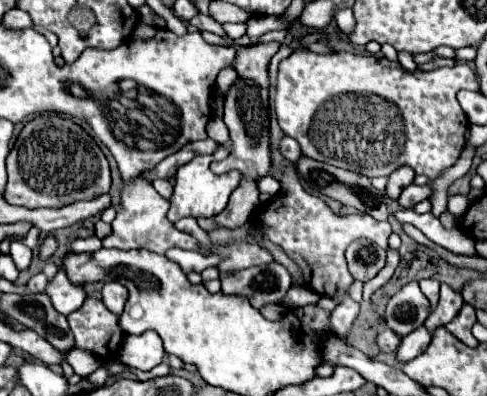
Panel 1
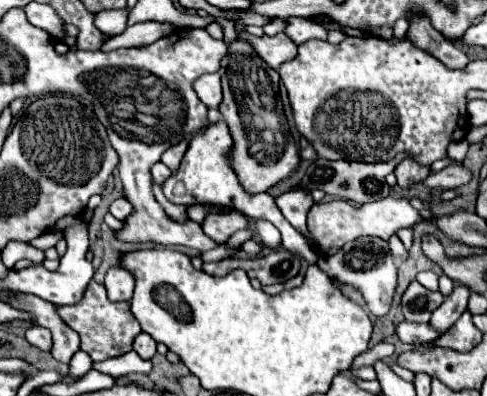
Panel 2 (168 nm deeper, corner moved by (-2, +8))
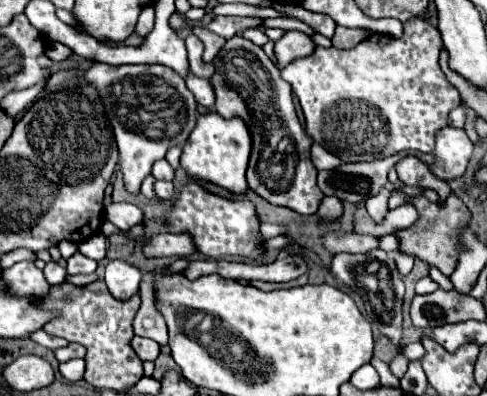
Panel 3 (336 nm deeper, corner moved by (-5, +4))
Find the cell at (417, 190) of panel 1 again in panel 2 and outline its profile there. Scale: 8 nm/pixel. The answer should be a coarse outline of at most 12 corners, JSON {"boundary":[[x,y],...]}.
{"boundary":[[448,166],[430,174],[428,190],[454,190],[470,180],[464,166]]}

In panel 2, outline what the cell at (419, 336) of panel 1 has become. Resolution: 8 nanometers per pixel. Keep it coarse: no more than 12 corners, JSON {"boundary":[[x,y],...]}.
{"boundary":[[456,284],[452,296],[432,312],[428,324],[438,332],[460,318],[470,290]]}

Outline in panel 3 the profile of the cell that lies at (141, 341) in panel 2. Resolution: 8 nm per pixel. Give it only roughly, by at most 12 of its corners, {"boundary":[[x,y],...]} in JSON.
{"boundary":[[135,336],[131,348],[141,360],[155,360],[159,344],[151,338]]}

